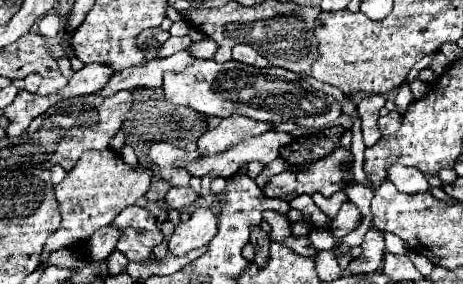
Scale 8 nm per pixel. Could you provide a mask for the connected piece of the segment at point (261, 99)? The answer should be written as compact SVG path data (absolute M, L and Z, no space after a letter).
M195 59L193 65L189 65L189 69L183 69L181 73L165 73L163 93L171 103L191 107L197 113L209 117L243 115L275 125L283 121L293 121L301 127L325 127L343 113L341 103L335 97L317 91L287 69L255 69L237 61L215 63L213 59Z

